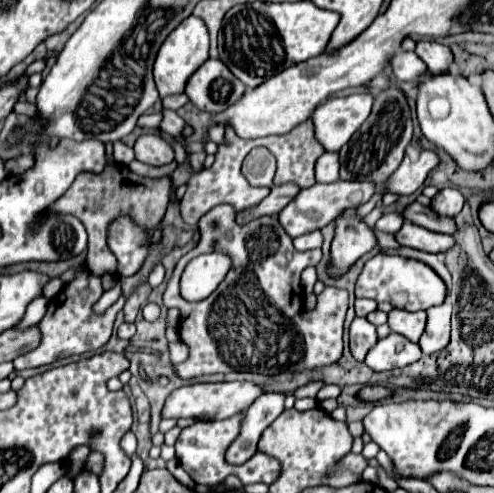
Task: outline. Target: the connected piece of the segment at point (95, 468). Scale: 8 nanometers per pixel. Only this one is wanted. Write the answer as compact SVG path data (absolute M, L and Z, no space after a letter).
M91 452L86 462L86 469L96 475L102 472L103 455L98 452Z

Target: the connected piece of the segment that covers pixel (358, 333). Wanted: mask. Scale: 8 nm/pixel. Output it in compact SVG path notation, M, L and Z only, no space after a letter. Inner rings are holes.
M356 317L350 327L350 351L356 361L364 361L366 353L376 345L376 327L362 317Z

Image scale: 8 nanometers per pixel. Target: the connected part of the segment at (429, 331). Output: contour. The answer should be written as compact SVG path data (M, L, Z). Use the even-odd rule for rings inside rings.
M442 303L428 309L428 325L426 331L420 337L420 349L422 353L434 353L442 351L450 341L450 317L452 317L452 305Z

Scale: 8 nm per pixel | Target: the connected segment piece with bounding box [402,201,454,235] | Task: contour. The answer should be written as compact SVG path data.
M418 201L410 203L410 205L402 211L402 217L404 217L404 221L410 221L410 223L420 225L420 227L424 227L424 229L454 235L454 221L452 221L450 217L442 217L442 215L434 213L430 207L420 205Z

